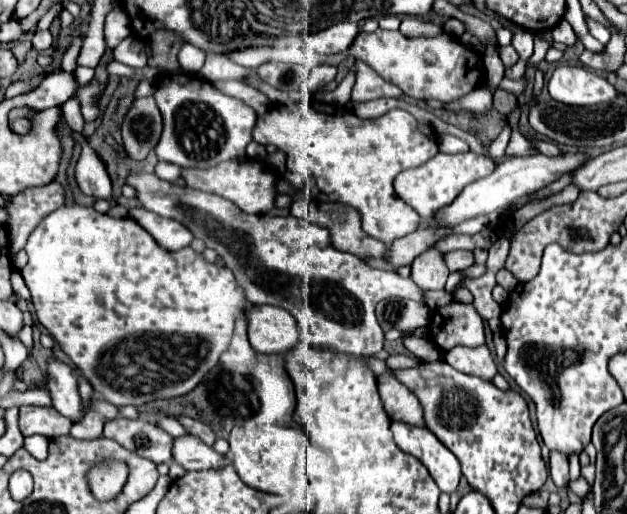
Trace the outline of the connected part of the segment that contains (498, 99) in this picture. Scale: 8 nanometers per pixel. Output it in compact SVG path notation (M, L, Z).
M497 90L493 94L493 102L495 102L495 108L501 112L501 114L509 114L513 108L517 108L517 100L511 92L505 92L505 90Z

